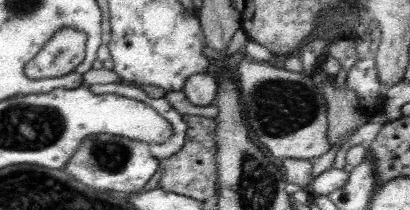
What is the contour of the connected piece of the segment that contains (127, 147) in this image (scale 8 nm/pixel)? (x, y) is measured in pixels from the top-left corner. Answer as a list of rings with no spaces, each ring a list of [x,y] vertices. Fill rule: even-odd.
[[[118,82],[90,84],[89,89],[96,94],[117,94],[138,99],[155,108],[157,113],[160,113],[161,117],[164,117],[172,125],[172,137],[163,143],[143,143],[127,137],[105,133],[88,135],[81,142],[75,155],[67,162],[67,171],[87,187],[111,189],[111,191],[123,191],[123,193],[137,192],[151,179],[152,175],[157,173],[162,159],[171,157],[171,154],[177,153],[182,148],[188,128],[187,122],[182,118],[182,114],[169,104],[165,96],[149,97],[138,85],[119,84]]]

